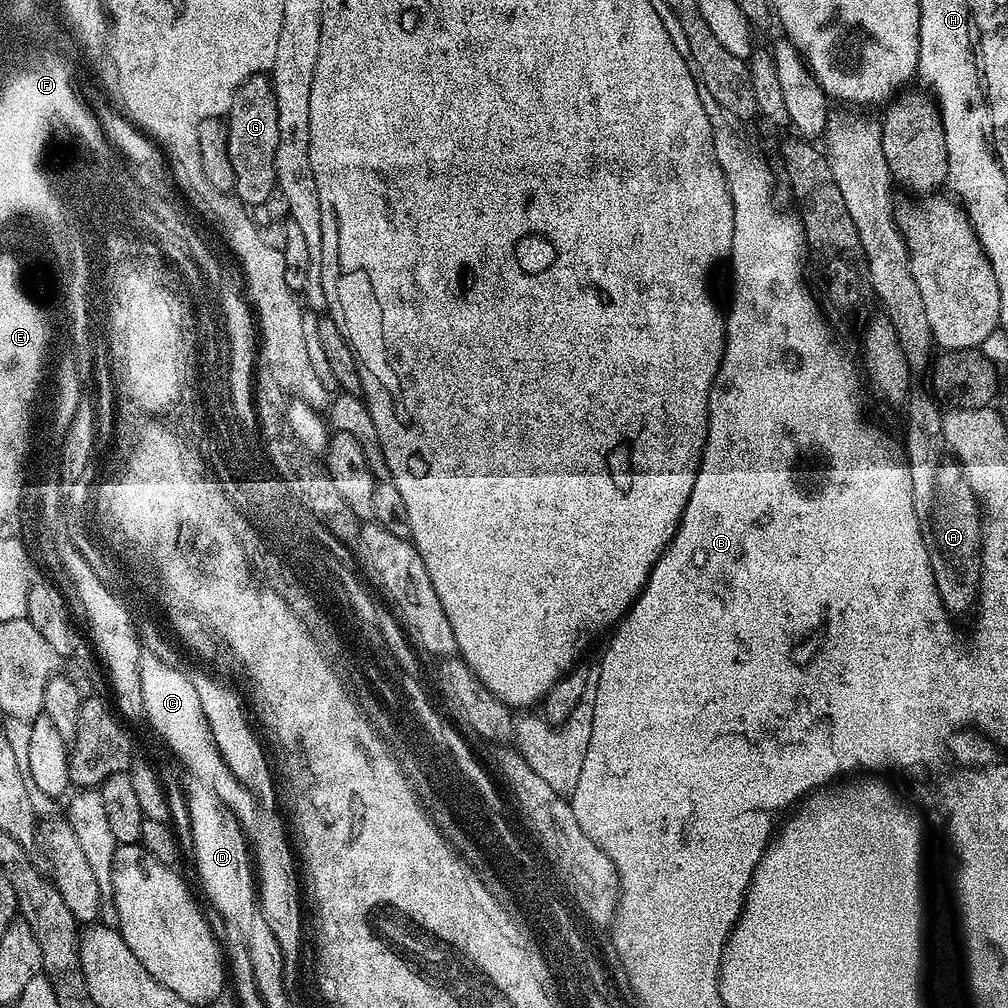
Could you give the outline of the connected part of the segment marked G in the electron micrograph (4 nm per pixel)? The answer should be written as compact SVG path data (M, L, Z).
M267 75L246 78L232 96L232 105L226 117L228 149L234 166L236 197L244 205L264 204L277 191L274 170L274 150L278 150L278 102L274 98L274 86Z

